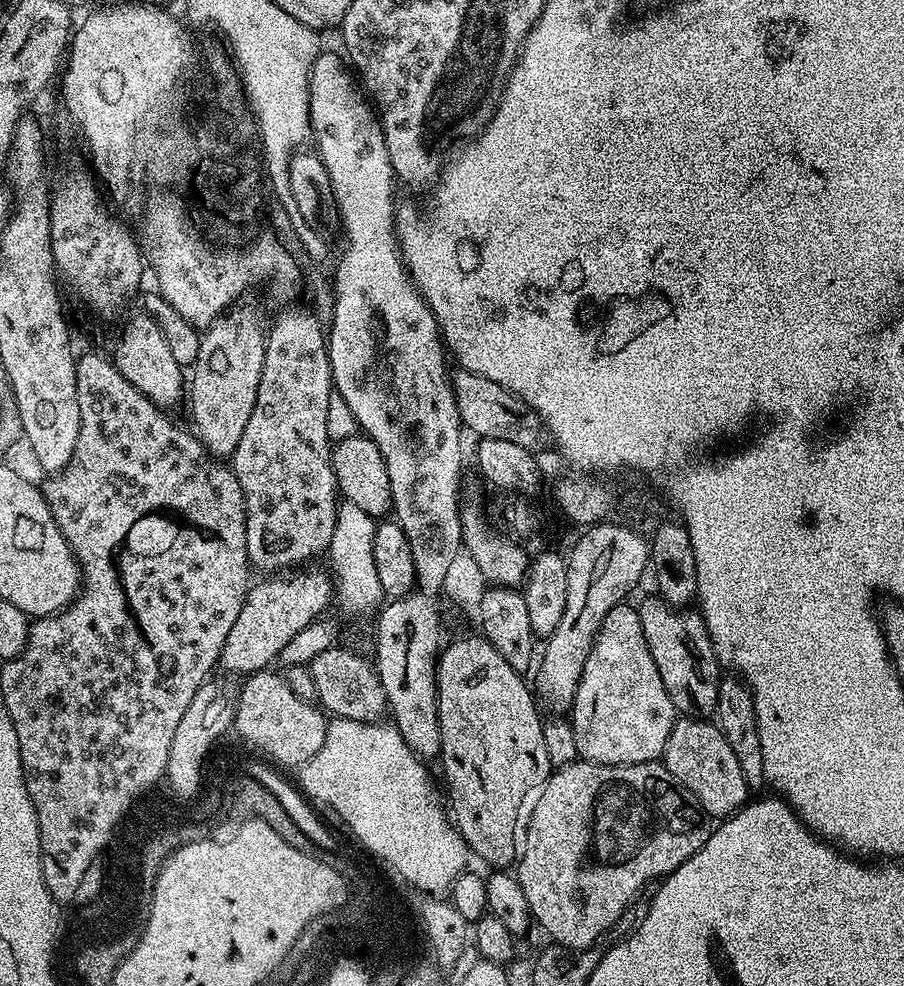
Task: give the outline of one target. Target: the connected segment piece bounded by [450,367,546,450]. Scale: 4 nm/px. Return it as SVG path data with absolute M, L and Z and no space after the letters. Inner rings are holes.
M457 367L450 376L454 398L458 402L458 414L461 425L468 428L476 438L502 438L505 442L518 442L523 448L539 449L540 439L545 439L546 429L539 416L519 400L513 392L469 372L466 368Z

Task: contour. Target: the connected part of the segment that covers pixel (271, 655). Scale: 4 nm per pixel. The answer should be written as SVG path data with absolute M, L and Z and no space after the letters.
M300 566L272 574L269 580L251 585L242 602L242 610L226 634L224 649L220 651L221 669L237 672L247 678L254 672L265 671L277 659L279 652L299 631L325 615L324 607L334 600L334 580L327 571L316 566Z

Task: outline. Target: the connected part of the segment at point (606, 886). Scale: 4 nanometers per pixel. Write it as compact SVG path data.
M577 758L572 764L564 768L557 768L543 788L539 789L535 797L536 805L532 808L532 813L528 816L528 829L522 832L522 847L518 852L518 863L514 868L514 875L520 879L522 890L526 893L526 902L532 911L533 921L537 925L544 927L544 932L549 936L549 941L555 942L561 948L569 950L579 950L581 948L591 948L599 945L600 935L611 933L612 927L620 921L621 916L629 911L628 903L639 894L644 888L647 880L653 882L670 875L686 858L698 854L698 850L708 840L710 831L709 821L706 819L703 810L696 803L694 794L666 770L663 762L653 762L651 764L595 764L589 760Z

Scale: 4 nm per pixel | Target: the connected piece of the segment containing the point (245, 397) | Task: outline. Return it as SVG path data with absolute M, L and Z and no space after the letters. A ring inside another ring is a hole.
M244 303L233 305L203 331L190 374L192 426L214 458L228 458L224 456L234 453L243 438L245 441L265 364L268 322L256 305Z

